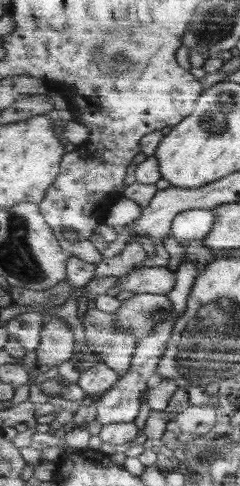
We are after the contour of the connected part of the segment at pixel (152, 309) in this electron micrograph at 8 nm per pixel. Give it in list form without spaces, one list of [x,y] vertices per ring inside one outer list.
[[[138,293],[122,302],[115,312],[116,326],[140,343],[151,336],[156,324],[172,314],[172,301],[165,294]]]

